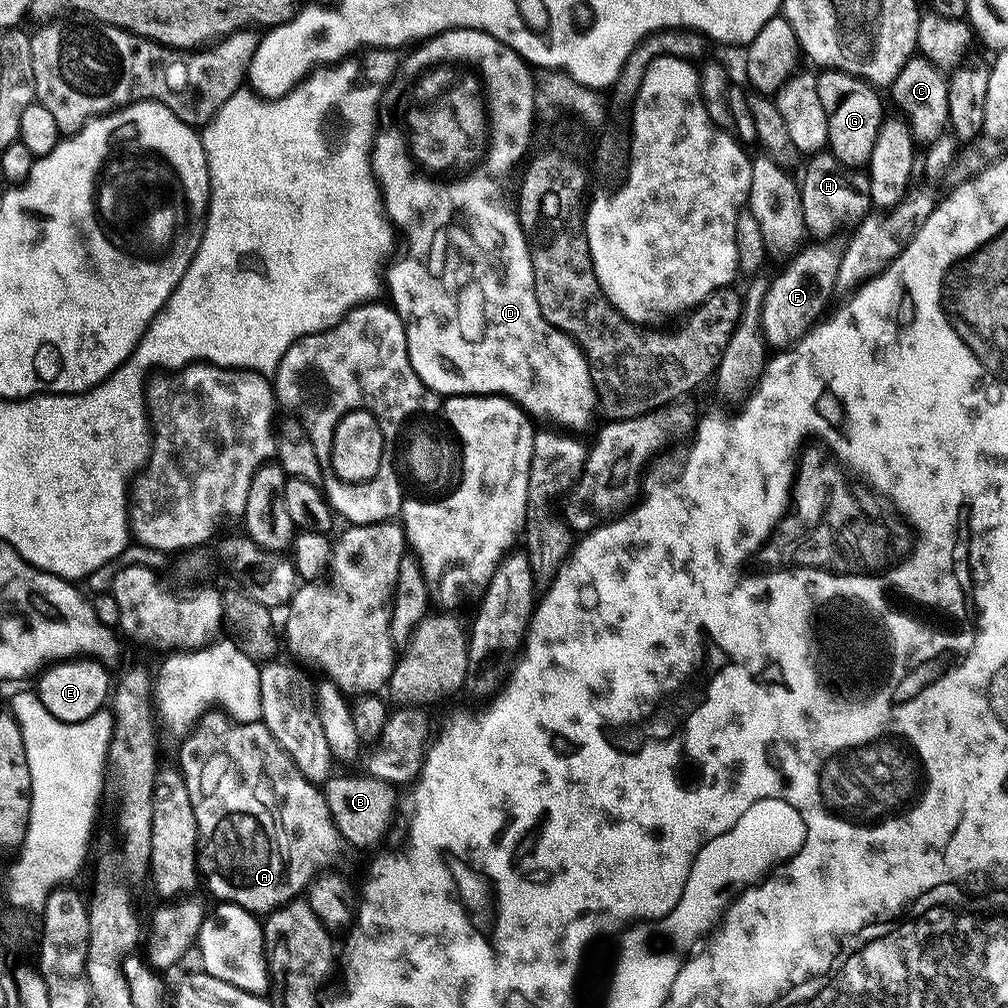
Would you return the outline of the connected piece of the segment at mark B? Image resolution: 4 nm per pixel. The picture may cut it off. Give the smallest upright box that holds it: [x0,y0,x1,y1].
[322,774,397,848]

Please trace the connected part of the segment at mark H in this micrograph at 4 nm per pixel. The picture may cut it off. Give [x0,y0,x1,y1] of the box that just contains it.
[799,150,873,238]

